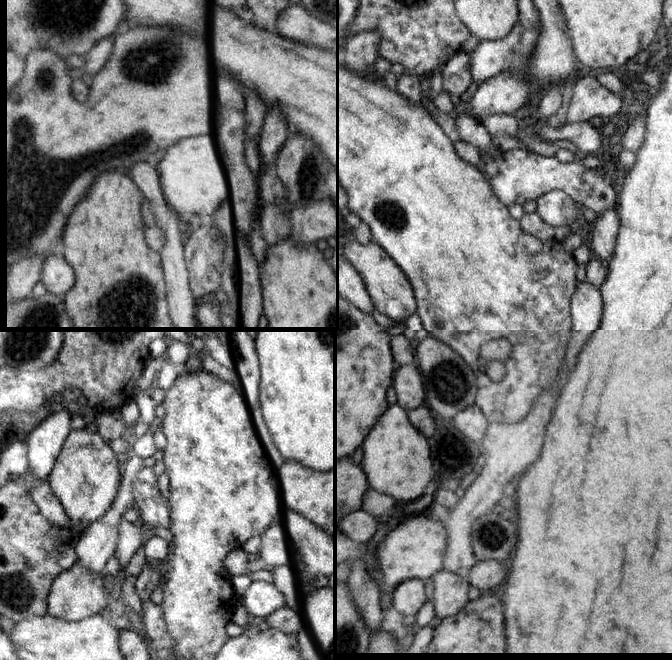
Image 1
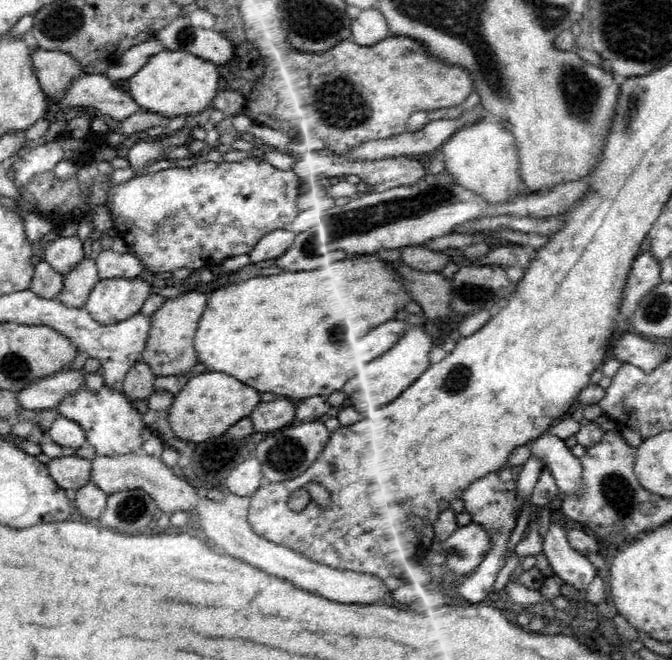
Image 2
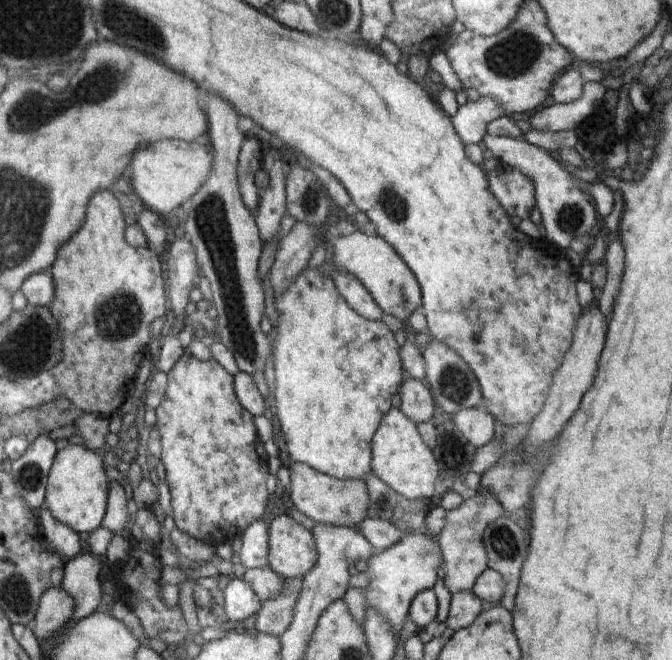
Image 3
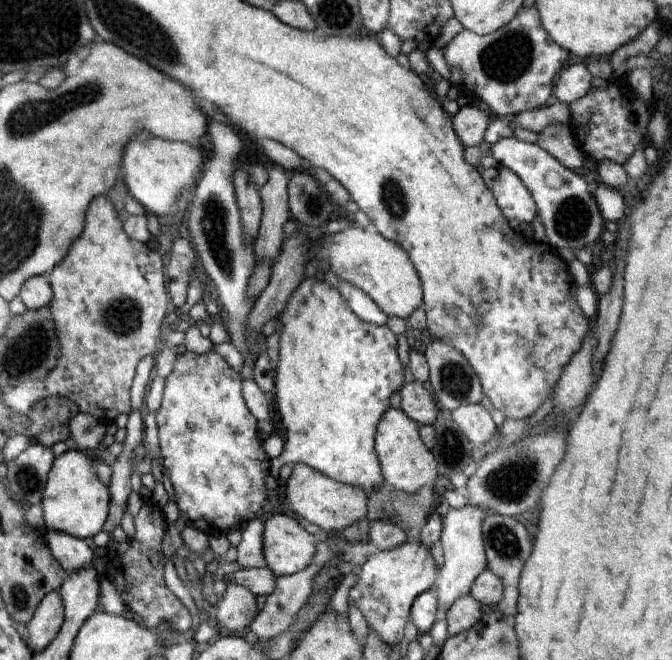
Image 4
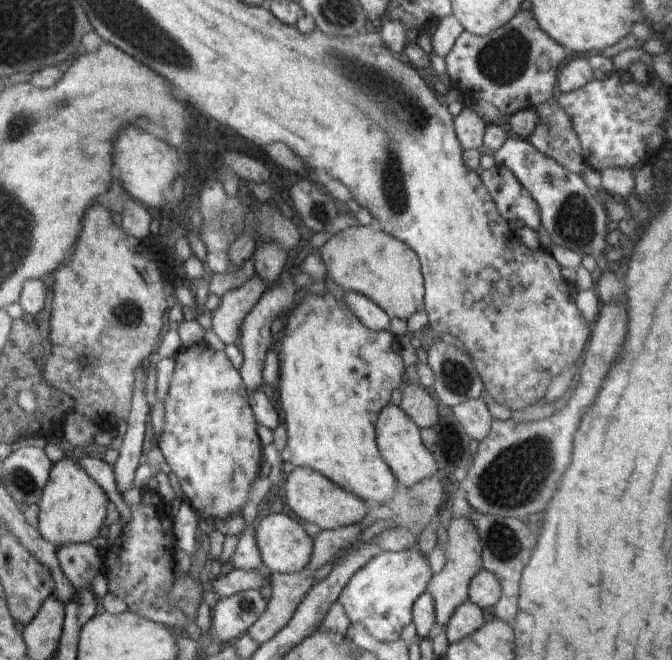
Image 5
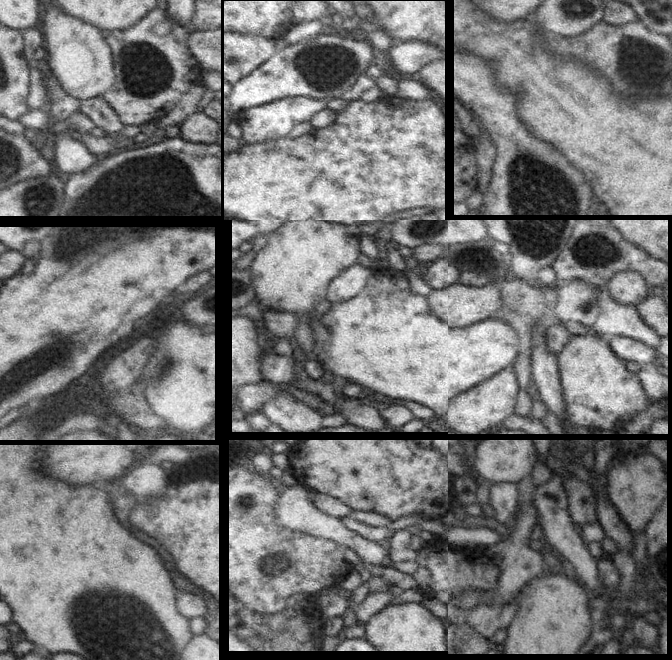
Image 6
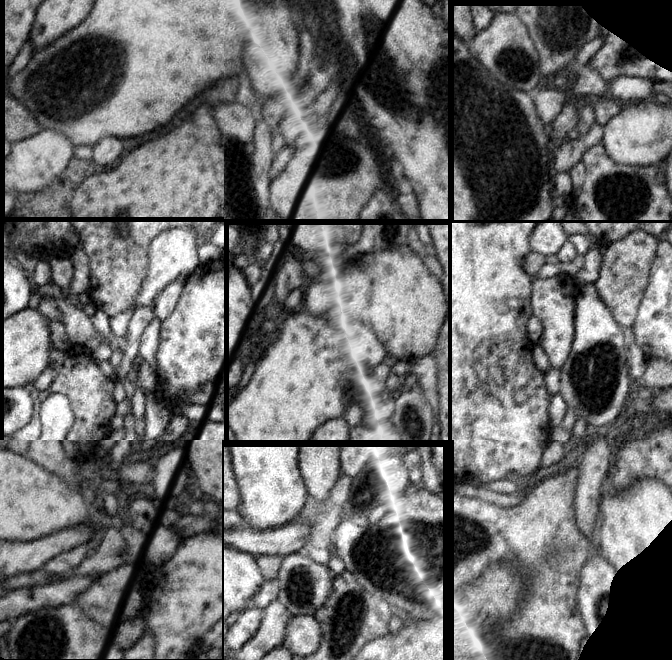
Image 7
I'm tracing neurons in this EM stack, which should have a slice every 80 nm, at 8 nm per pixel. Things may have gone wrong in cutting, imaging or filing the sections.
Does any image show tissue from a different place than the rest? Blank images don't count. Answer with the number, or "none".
none

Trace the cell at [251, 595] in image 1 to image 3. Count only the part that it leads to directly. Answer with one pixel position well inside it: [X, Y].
[240, 601]

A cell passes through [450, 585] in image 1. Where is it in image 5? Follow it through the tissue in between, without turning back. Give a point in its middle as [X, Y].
[469, 618]

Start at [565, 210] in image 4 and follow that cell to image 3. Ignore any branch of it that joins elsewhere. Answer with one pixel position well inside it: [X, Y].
[567, 214]

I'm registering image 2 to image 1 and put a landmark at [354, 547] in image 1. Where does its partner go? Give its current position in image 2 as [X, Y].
[117, 375]

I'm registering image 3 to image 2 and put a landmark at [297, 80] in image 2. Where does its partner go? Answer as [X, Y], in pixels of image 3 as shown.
[89, 356]

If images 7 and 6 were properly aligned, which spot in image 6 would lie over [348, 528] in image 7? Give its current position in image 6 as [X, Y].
[514, 267]

